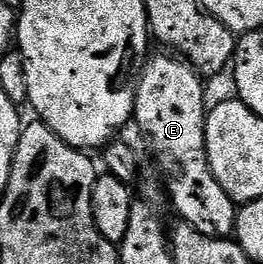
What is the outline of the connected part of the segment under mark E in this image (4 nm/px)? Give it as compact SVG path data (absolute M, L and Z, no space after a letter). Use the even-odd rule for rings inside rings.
M177 55L150 56L141 70L132 120L149 136L153 157L169 180L167 197L173 200L184 224L214 239L229 239L237 228L237 202L219 187L205 150L205 85L200 73Z

